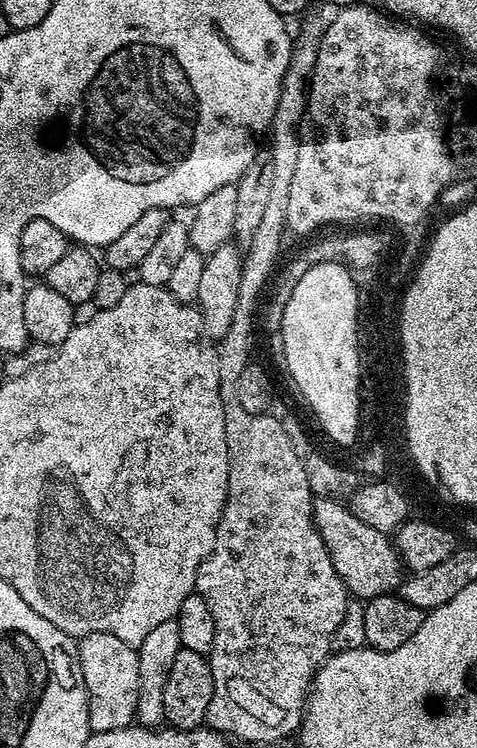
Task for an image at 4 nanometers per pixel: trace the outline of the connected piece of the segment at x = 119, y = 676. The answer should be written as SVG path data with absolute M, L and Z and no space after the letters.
M91 632L78 640L78 671L88 692L88 713L92 732L127 728L136 720L138 706L138 652L114 634Z

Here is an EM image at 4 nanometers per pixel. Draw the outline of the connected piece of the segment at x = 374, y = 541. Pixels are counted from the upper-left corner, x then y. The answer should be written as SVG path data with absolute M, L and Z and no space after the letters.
M336 498L317 499L312 506L312 521L316 523L334 568L353 597L367 602L376 596L387 595L403 584L406 569L395 543L385 533L374 530L374 526L366 526L347 503Z

